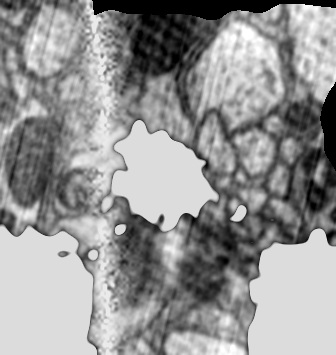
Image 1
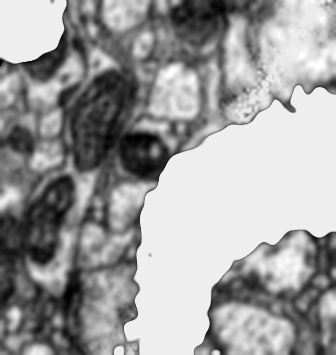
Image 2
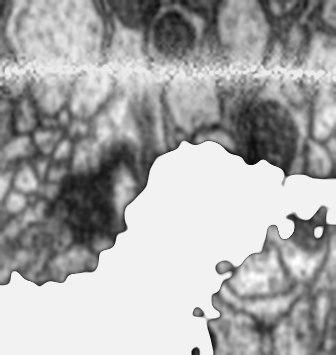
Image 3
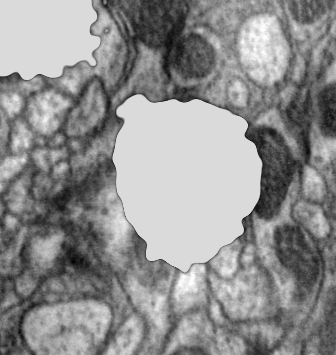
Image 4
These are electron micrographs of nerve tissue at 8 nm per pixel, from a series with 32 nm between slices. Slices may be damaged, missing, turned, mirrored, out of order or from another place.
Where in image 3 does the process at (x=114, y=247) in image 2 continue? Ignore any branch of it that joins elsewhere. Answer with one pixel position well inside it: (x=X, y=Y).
(x=257, y=272)

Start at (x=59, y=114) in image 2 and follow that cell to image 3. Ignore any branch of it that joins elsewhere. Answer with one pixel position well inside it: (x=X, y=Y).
(x=319, y=163)

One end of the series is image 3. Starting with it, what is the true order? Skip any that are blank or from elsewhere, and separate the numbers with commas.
3, 1, 4, 2

